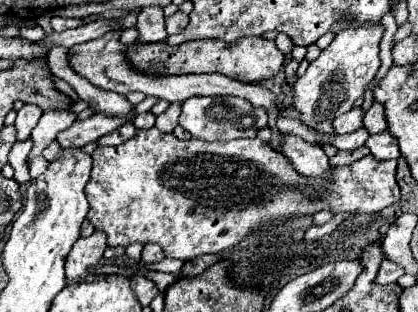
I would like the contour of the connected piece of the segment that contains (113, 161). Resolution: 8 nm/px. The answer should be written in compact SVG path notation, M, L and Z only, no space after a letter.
M158 128L138 130L130 142L112 148L96 148L92 152L94 164L86 184L86 198L90 204L88 220L96 230L108 234L110 246L128 246L132 242L160 242L168 258L192 260L202 254L218 254L236 246L246 234L272 220L284 222L290 216L316 214L324 208L338 212L376 214L400 200L396 184L396 160L378 162L370 154L354 164L334 168L336 182L306 180L290 168L290 160L274 152L258 138L240 138L230 142L178 140L174 134L164 134Z

